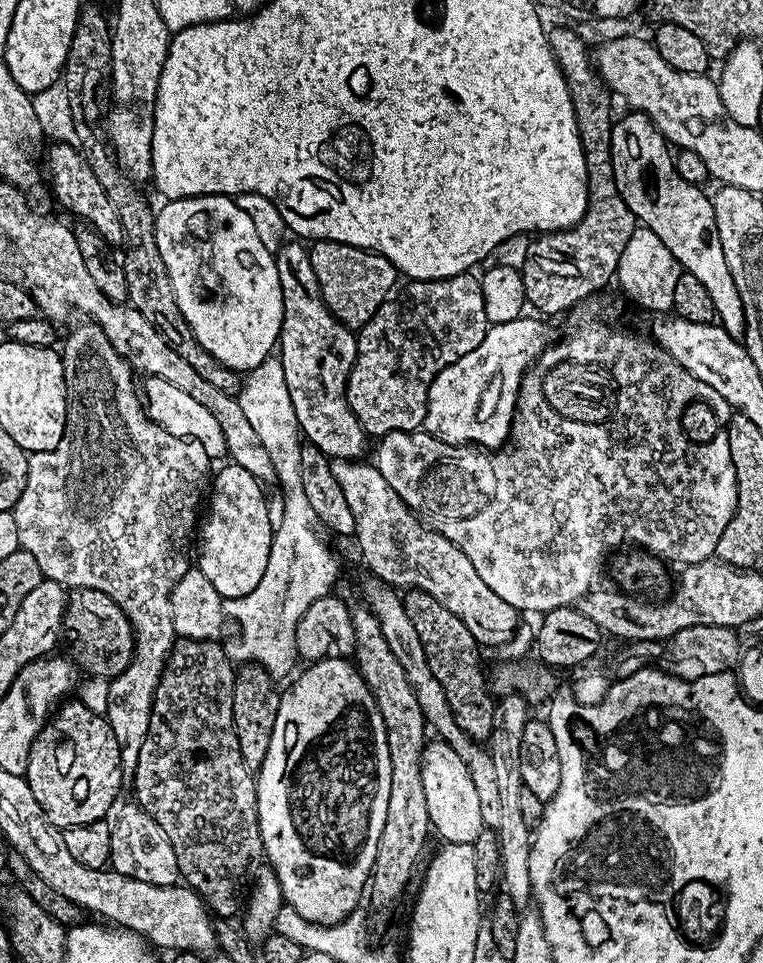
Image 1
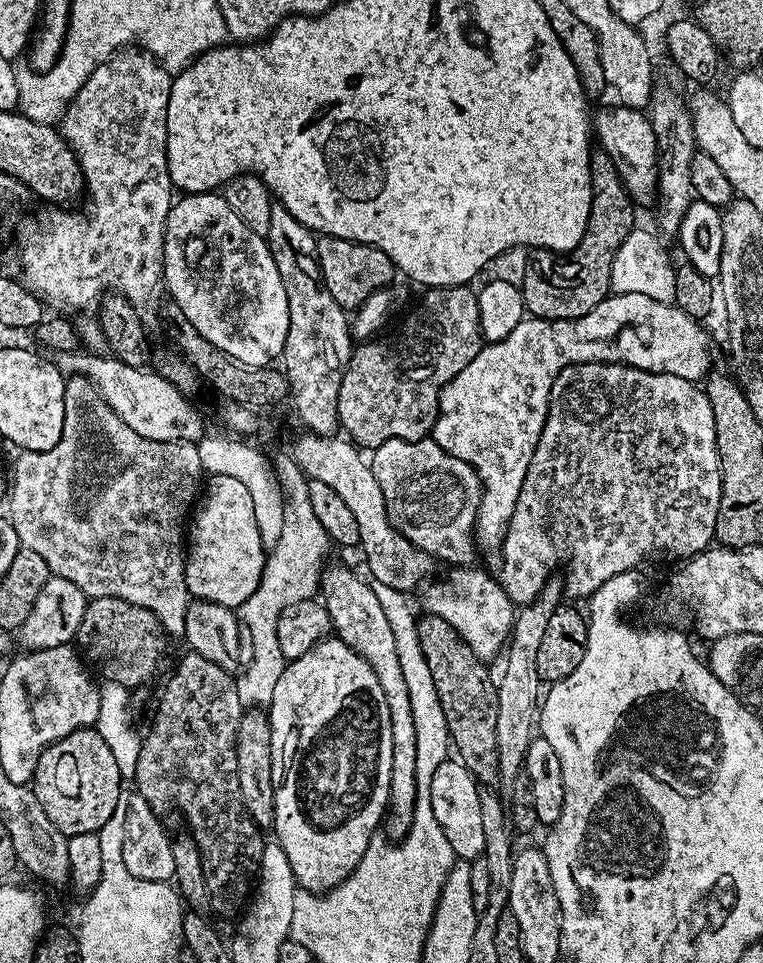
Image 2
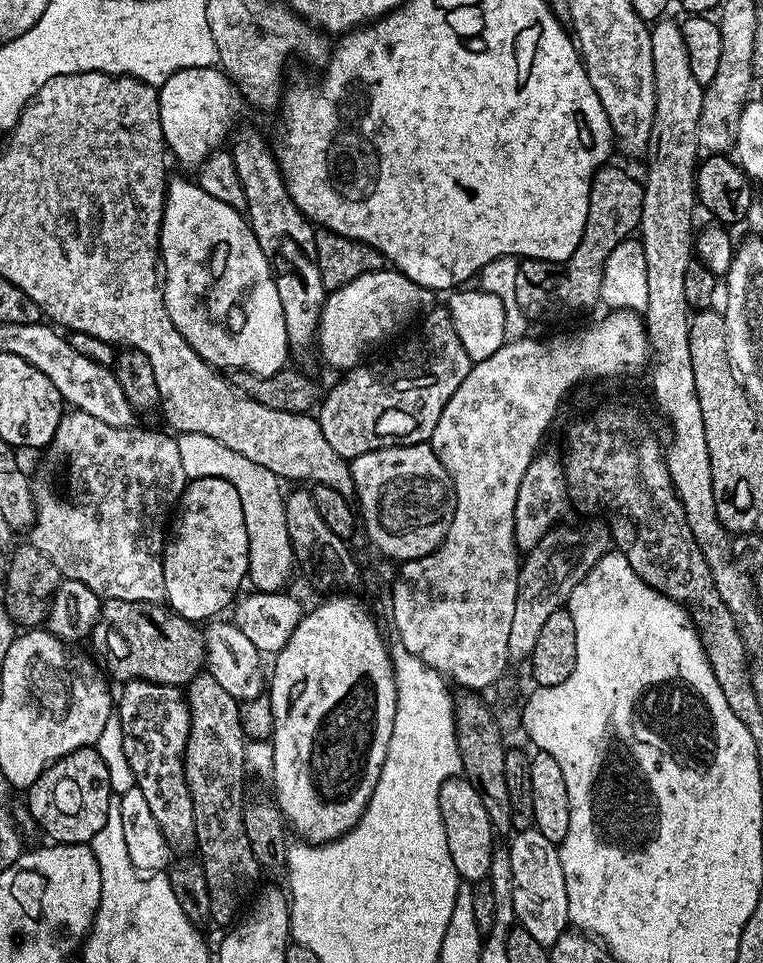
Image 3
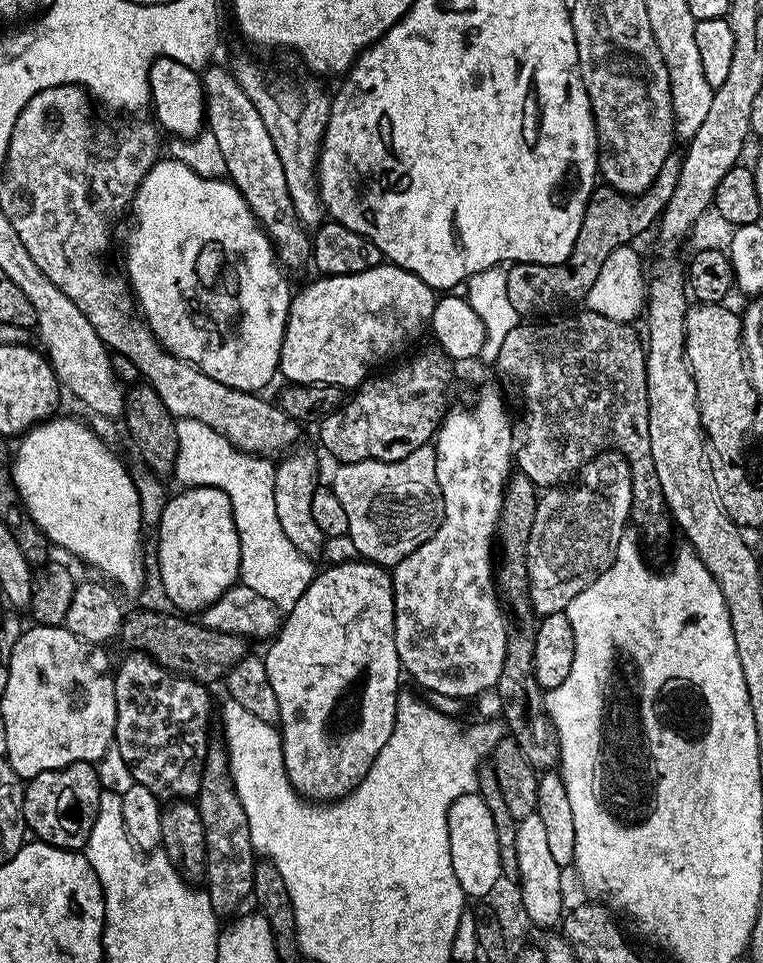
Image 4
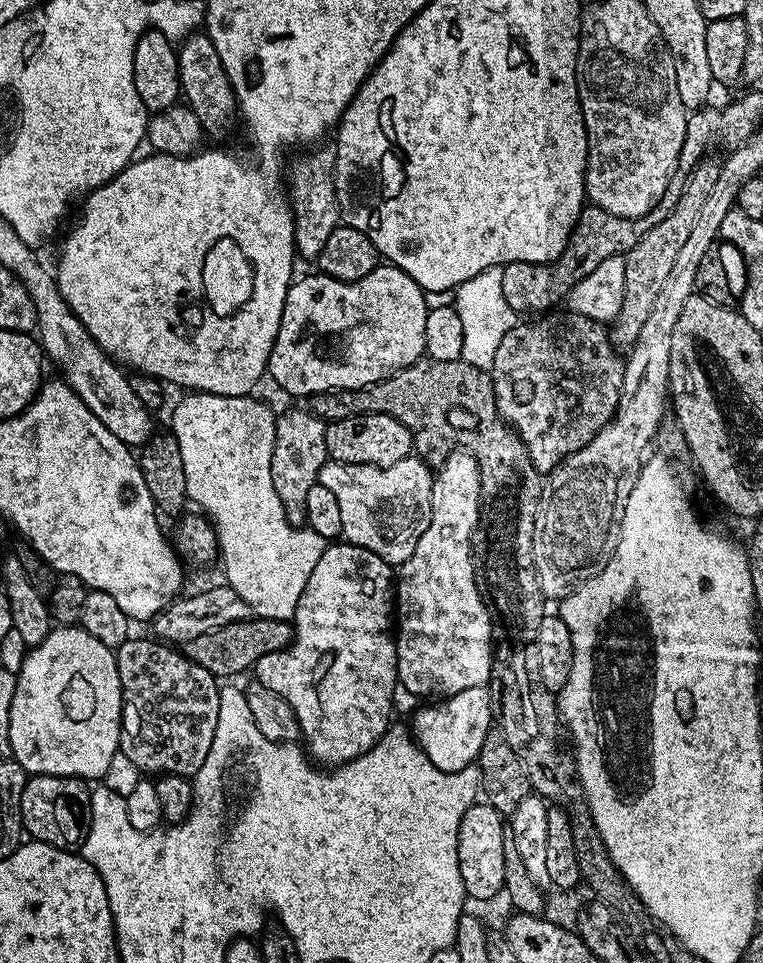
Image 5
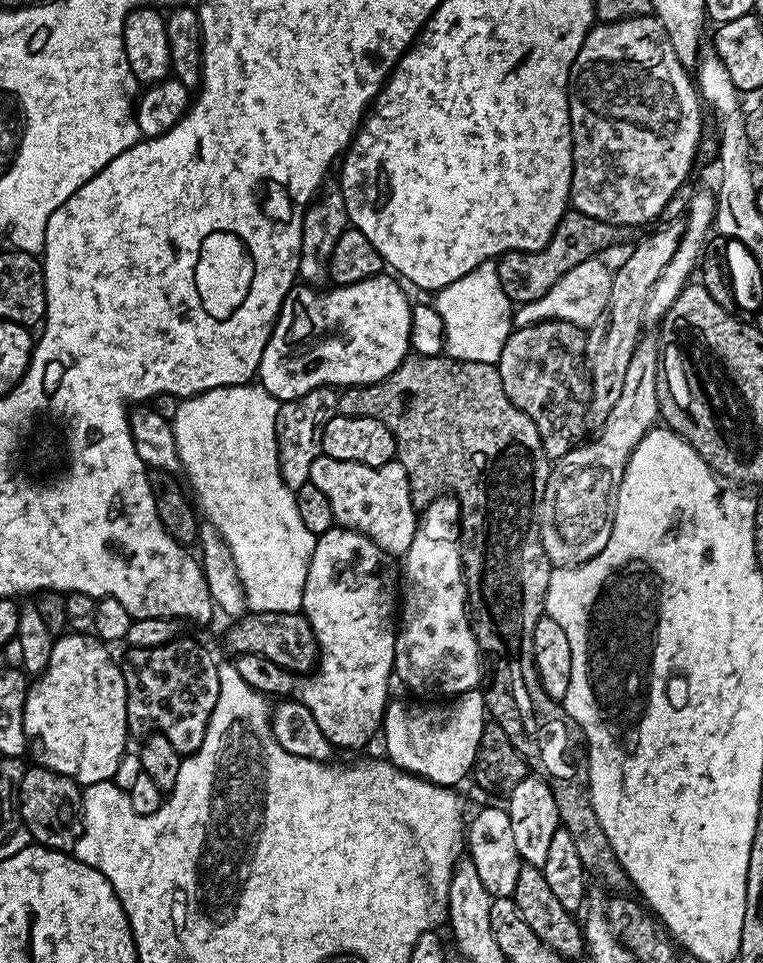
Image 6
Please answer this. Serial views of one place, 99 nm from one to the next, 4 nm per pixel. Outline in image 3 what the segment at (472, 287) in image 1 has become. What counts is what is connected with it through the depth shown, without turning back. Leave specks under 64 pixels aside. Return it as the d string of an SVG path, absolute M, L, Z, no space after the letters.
M433 307L423 320L424 340L428 343L428 348L404 348L389 360L376 360L373 364L361 362L355 368L347 369L341 375L344 377L329 392L327 389L323 393L318 405L322 434L326 434L326 442L330 442L331 448L342 459L351 462L354 458L370 454L379 448L431 441L434 426L438 426L438 418L442 418L442 410L446 410L446 402L450 402L454 390L462 386L462 378L470 374L474 361L468 357L466 350L462 350L462 342L458 342L458 334L448 316L447 307Z

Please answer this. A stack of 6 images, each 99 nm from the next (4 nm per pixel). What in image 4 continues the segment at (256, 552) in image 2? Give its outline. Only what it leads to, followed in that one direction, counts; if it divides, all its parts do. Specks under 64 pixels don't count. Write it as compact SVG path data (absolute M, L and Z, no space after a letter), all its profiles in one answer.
M184 488L177 496L169 495L155 532L160 584L172 599L173 609L184 614L199 613L239 581L240 539L230 498L222 490Z

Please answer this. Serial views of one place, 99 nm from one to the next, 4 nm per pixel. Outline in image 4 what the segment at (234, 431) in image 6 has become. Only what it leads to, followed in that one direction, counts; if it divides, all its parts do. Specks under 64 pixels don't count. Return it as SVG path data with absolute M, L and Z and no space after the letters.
M177 419L176 429L178 430L178 458L176 459L175 479L181 480L184 488L217 488L222 490L230 498L230 506L234 514L234 522L238 530L238 538L240 539L240 579L239 583L250 586L250 590L258 590L258 594L262 594L262 598L270 598L270 602L274 602L276 607L284 610L289 607L290 595L288 596L288 552L290 553L290 545L286 534L282 534L282 525L278 522L278 514L274 514L274 482L276 481L276 469L271 459L258 456L250 452L243 452L240 448L235 448L225 436L220 436L218 430L214 430L210 426L206 426L206 422L198 422L197 420Z

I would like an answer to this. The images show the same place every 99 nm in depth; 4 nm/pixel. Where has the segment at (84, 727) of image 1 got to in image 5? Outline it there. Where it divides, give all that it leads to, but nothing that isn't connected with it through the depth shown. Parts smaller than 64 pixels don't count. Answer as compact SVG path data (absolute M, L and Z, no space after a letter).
M32 776L25 779L20 799L20 819L23 831L31 839L41 840L55 848L75 849L83 845L90 817L92 793L85 781L74 776Z

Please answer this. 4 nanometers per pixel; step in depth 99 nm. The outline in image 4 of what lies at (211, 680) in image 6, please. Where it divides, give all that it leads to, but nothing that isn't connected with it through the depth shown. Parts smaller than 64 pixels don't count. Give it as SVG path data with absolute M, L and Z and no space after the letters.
M143 650L125 656L118 670L115 669L115 734L114 744L119 748L134 783L145 786L162 802L177 799L195 799L200 792L201 774L208 756L210 741L210 694L207 685L188 676L170 672Z

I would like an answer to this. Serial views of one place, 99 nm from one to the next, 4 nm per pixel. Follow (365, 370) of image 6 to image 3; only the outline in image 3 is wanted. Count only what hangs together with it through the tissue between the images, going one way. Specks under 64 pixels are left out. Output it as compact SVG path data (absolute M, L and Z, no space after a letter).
M381 270L362 274L354 278L354 282L346 282L346 286L331 289L325 295L316 331L318 353L332 368L355 368L375 344L390 339L403 324L431 309L432 299L434 293L431 288L418 286L401 272Z

